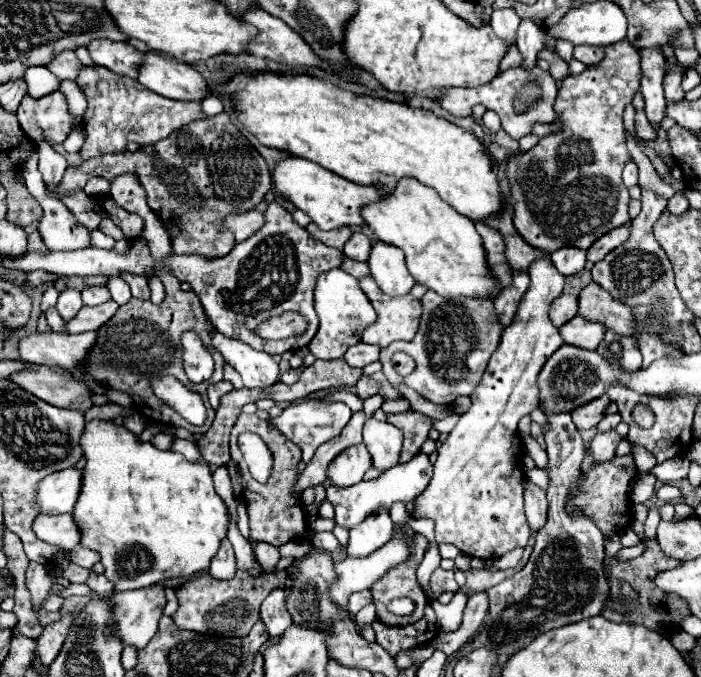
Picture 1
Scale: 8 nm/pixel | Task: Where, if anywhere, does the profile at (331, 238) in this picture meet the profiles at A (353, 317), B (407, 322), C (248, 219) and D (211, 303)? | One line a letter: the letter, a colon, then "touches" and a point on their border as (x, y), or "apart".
A: apart
B: apart
C: apart
D: touches (321, 241)

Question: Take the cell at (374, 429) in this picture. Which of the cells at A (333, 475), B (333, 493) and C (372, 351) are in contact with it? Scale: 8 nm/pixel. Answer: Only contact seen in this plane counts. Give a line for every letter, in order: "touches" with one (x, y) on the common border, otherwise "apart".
A: touches (369, 453)
B: touches (389, 467)
C: apart

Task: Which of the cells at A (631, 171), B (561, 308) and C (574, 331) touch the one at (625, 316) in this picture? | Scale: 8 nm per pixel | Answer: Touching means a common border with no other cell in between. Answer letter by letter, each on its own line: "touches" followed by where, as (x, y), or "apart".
A: apart
B: touches (578, 305)
C: touches (593, 320)

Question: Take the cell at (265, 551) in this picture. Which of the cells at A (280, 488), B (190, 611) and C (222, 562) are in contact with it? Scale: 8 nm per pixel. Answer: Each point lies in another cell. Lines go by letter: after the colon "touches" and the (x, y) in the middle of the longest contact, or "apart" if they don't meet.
A: touches (266, 542)
B: touches (268, 572)
C: apart

